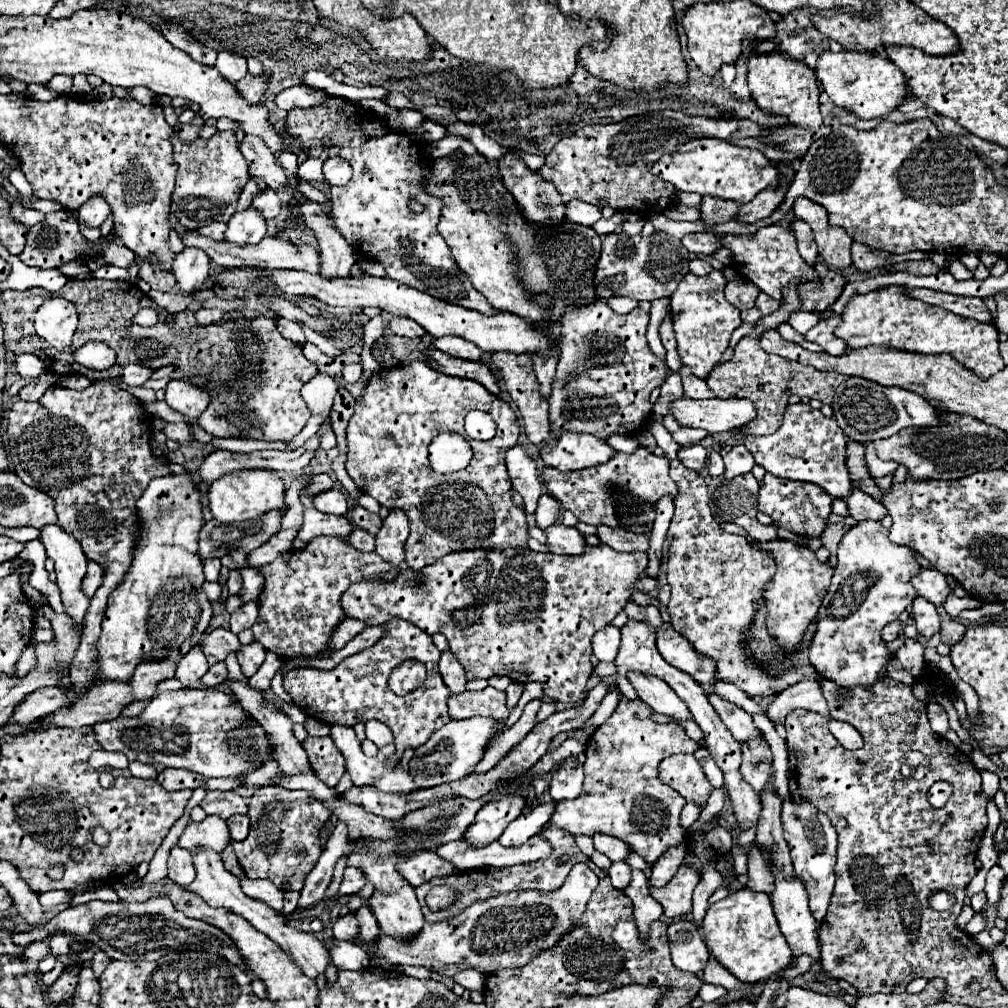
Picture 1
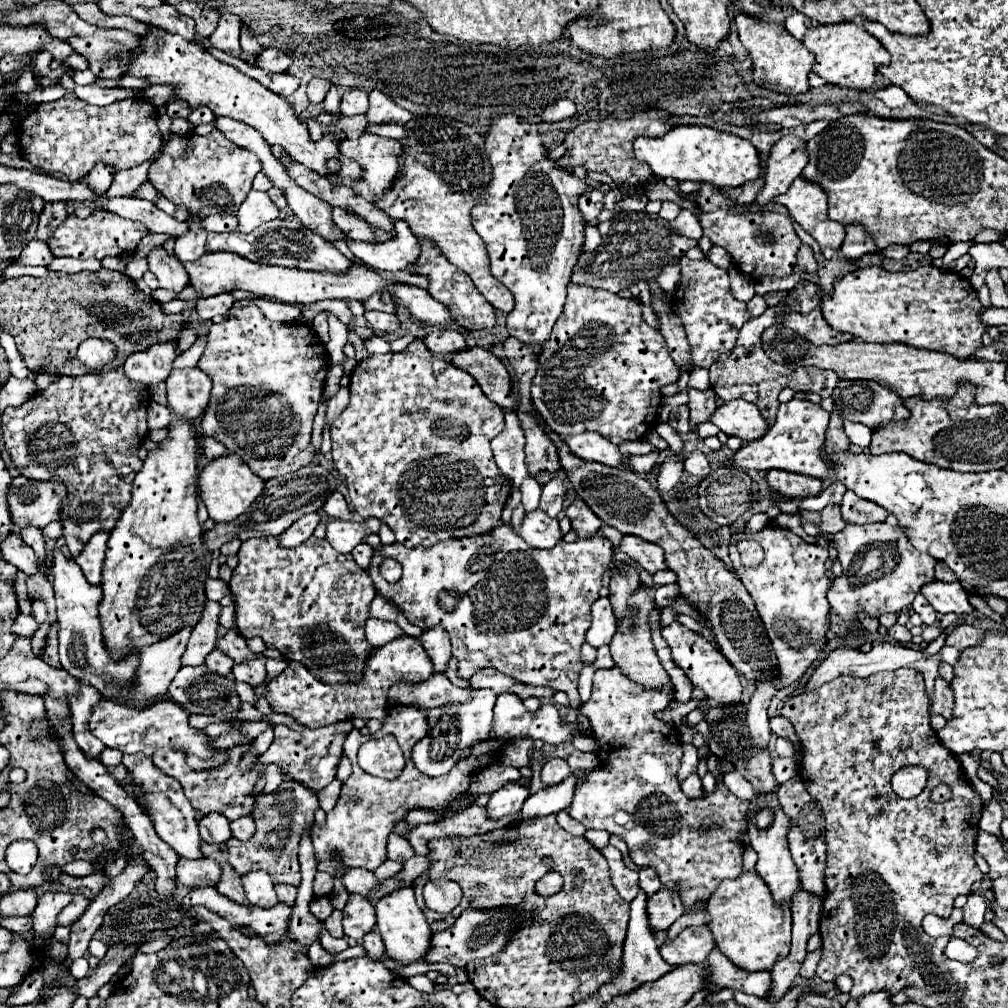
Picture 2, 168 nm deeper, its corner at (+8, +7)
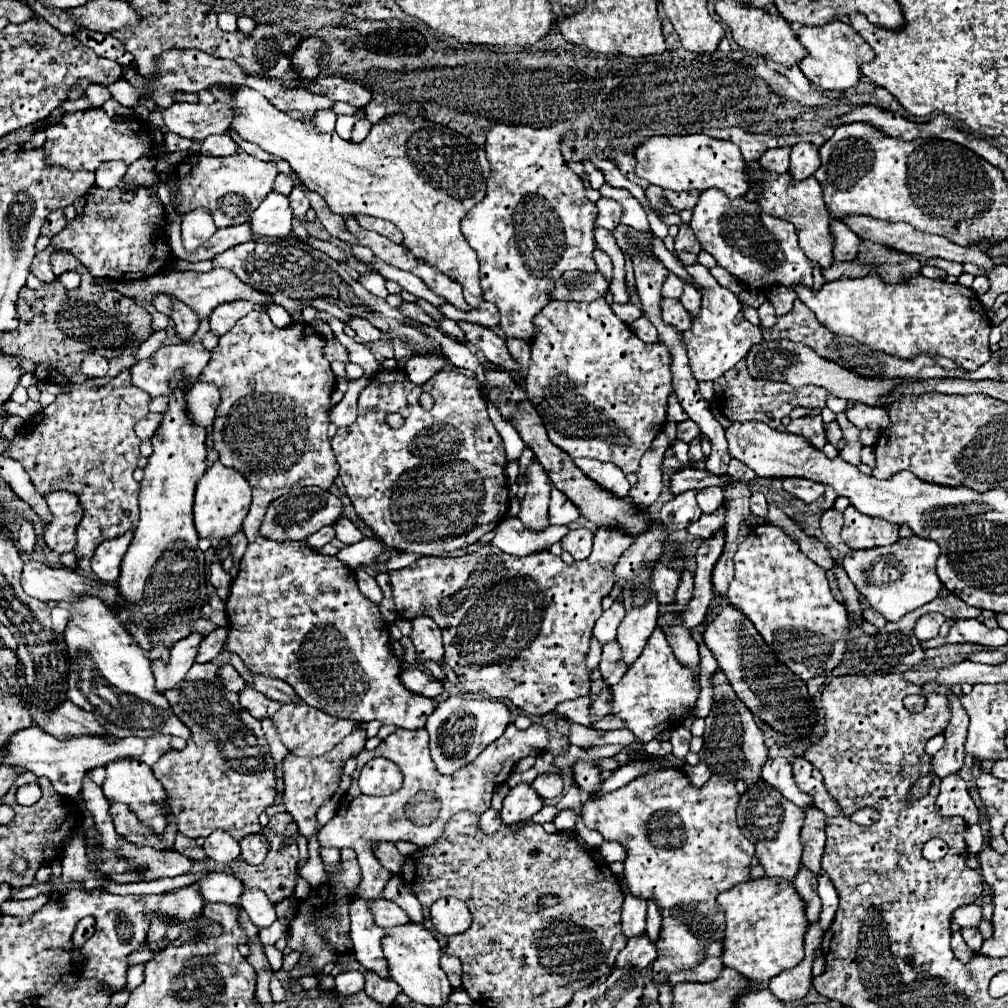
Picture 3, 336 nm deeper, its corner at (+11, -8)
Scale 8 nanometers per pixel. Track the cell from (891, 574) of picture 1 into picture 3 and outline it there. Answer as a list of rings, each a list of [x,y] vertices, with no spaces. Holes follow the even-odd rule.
[[[910,535],[888,547],[876,547],[868,551],[850,551],[844,557],[844,569],[856,589],[866,595],[868,603],[886,617],[886,621],[898,621],[906,613],[936,599],[942,583],[936,575],[936,559],[940,547],[930,539]]]

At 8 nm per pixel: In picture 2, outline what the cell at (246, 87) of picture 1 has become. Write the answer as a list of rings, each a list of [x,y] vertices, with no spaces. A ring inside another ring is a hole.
[[[267,48],[259,54],[259,64],[255,64],[255,68],[263,70],[263,72],[285,72],[291,64],[291,58],[285,56],[283,52],[275,50],[275,48]]]

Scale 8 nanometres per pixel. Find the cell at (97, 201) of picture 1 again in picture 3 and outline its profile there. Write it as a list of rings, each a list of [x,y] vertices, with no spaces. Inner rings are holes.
[[[116,161],[104,163],[96,171],[96,185],[102,189],[112,189],[126,175],[126,171],[128,171],[128,163],[116,163]]]

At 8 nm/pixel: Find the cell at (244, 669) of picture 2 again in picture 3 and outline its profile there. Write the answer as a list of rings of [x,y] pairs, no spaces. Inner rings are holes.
[[[244,687],[240,691],[240,705],[250,711],[252,717],[256,719],[266,719],[266,717],[272,717],[278,709],[280,709],[280,703],[276,701],[270,701],[266,695],[250,689],[250,687]]]

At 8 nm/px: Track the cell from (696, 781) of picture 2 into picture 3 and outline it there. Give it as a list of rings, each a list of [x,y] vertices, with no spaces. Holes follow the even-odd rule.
[[[702,761],[698,765],[684,765],[682,771],[686,773],[686,777],[690,779],[690,783],[694,787],[702,787],[710,779],[710,775],[712,775],[710,767],[706,763],[702,763]]]

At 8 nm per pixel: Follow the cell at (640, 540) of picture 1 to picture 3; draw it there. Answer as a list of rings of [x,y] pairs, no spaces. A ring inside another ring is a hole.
[[[658,561],[658,565],[652,569],[652,585],[660,603],[674,603],[674,595],[680,585],[680,573]]]

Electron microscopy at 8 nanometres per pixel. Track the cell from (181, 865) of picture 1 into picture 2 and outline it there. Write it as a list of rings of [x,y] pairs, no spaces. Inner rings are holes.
[[[181,856],[177,862],[177,880],[183,886],[215,886],[219,882],[219,876],[221,868],[209,858],[189,860]]]

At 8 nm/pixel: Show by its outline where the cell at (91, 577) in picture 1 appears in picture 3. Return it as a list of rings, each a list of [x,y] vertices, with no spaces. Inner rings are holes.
[[[126,531],[124,535],[118,535],[114,539],[104,541],[94,557],[92,557],[92,573],[102,581],[102,583],[112,583],[120,575],[120,561],[124,557],[124,551],[128,549],[130,541],[134,537],[134,531]]]

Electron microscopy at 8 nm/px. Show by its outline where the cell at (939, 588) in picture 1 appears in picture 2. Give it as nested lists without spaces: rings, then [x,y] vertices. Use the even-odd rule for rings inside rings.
[[[931,580],[931,584],[923,584],[919,590],[929,604],[941,612],[957,612],[957,614],[967,614],[973,612],[973,606],[967,602],[967,592],[959,582],[941,582],[941,580]]]

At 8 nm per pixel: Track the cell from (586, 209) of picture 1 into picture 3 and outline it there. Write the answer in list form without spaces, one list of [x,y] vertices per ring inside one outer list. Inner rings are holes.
[[[600,197],[598,203],[598,219],[596,219],[596,227],[604,227],[604,229],[614,229],[620,223],[620,215],[622,215],[622,207],[614,201],[614,199],[606,199]]]

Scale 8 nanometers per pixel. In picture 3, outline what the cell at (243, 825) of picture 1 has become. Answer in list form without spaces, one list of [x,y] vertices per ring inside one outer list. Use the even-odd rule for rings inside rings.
[[[254,833],[254,835],[246,835],[242,841],[242,859],[250,865],[260,865],[266,859],[268,853],[268,841],[264,839],[262,833]]]

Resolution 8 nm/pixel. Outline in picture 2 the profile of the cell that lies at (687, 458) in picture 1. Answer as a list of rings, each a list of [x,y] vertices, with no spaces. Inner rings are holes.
[[[691,450],[683,464],[685,464],[687,472],[691,472],[691,474],[695,474],[699,478],[705,478],[709,474],[709,460],[701,450]]]

